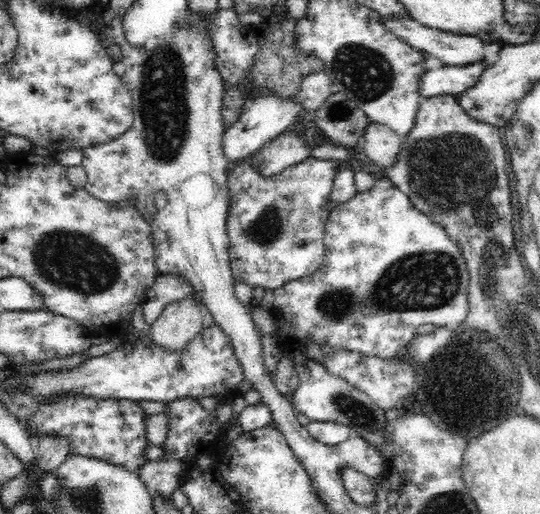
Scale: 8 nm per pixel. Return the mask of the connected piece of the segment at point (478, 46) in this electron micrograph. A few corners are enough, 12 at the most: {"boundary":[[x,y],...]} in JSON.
{"boundary":[[405,16],[383,26],[444,65],[485,61],[481,35],[445,32]]}

